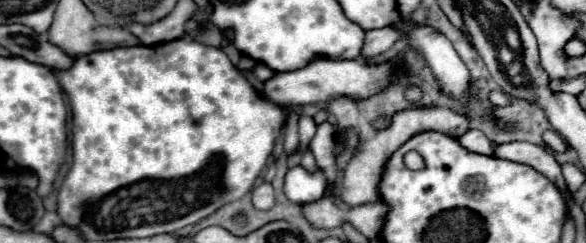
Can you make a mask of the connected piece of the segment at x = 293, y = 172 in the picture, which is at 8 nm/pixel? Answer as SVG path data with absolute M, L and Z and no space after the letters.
M295 166L285 176L285 196L295 204L323 198L325 188L327 188L327 180L321 170L311 174L301 166Z

